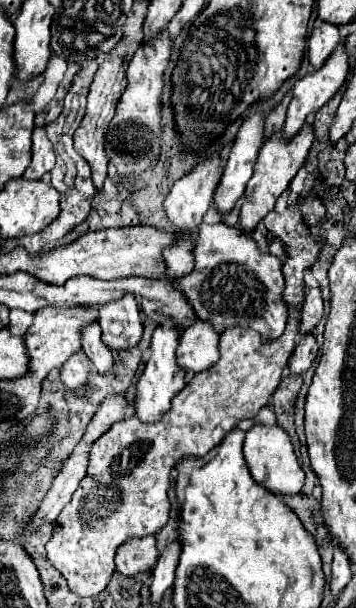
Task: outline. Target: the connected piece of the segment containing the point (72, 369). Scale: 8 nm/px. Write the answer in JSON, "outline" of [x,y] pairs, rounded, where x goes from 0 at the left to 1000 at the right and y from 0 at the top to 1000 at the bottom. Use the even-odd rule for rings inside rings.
{"outline":[[[211,581],[177,604],[171,604],[171,627],[194,643],[233,643],[244,637],[244,623],[256,613],[256,597],[239,581]]]}

